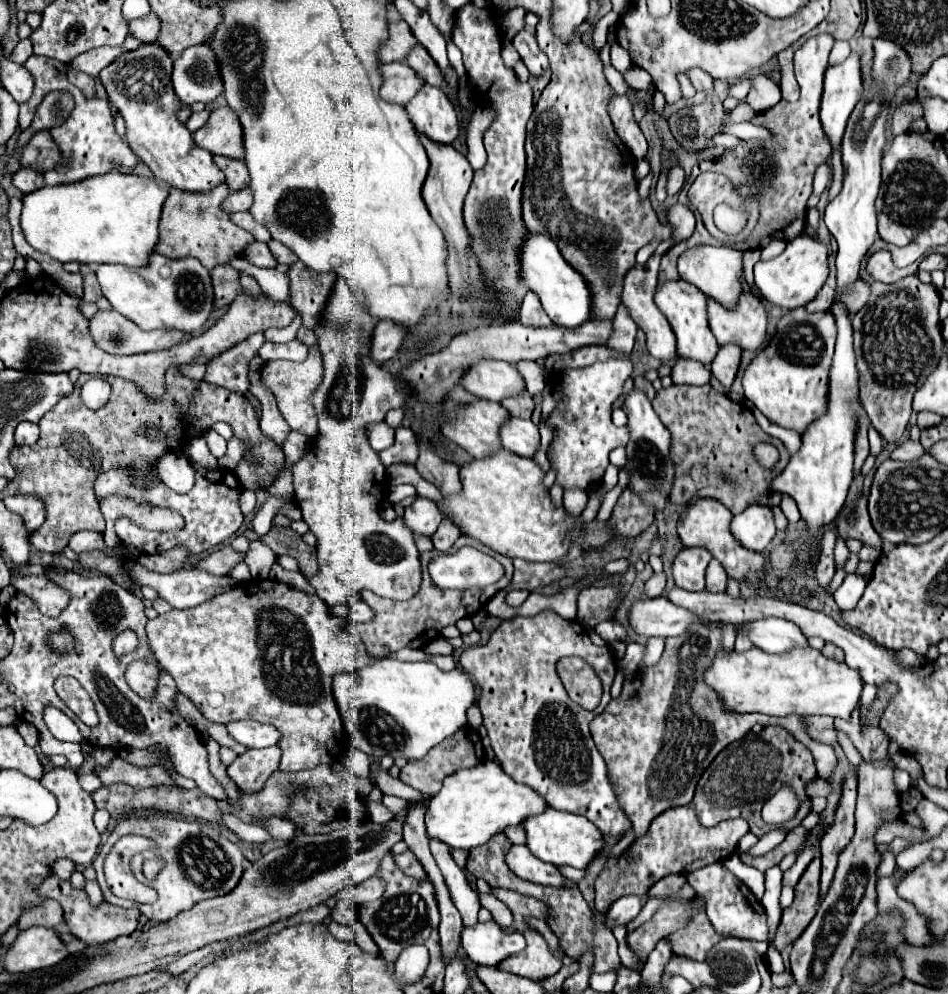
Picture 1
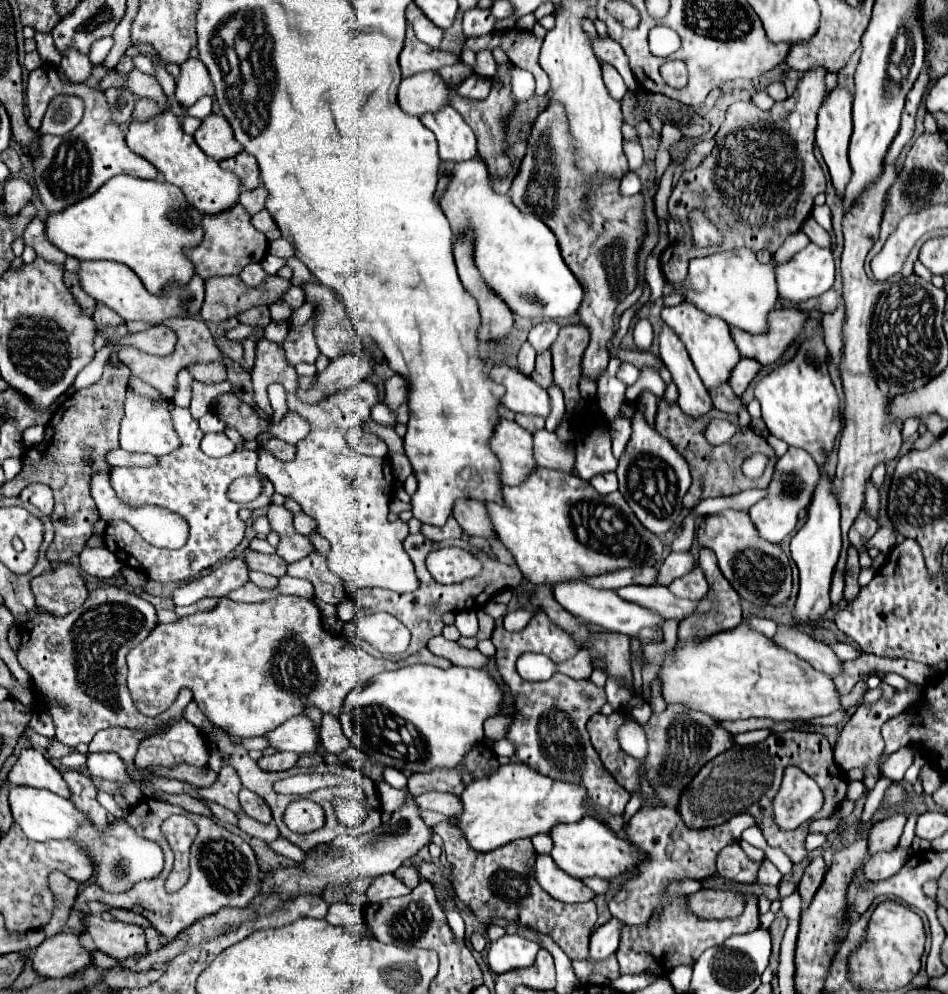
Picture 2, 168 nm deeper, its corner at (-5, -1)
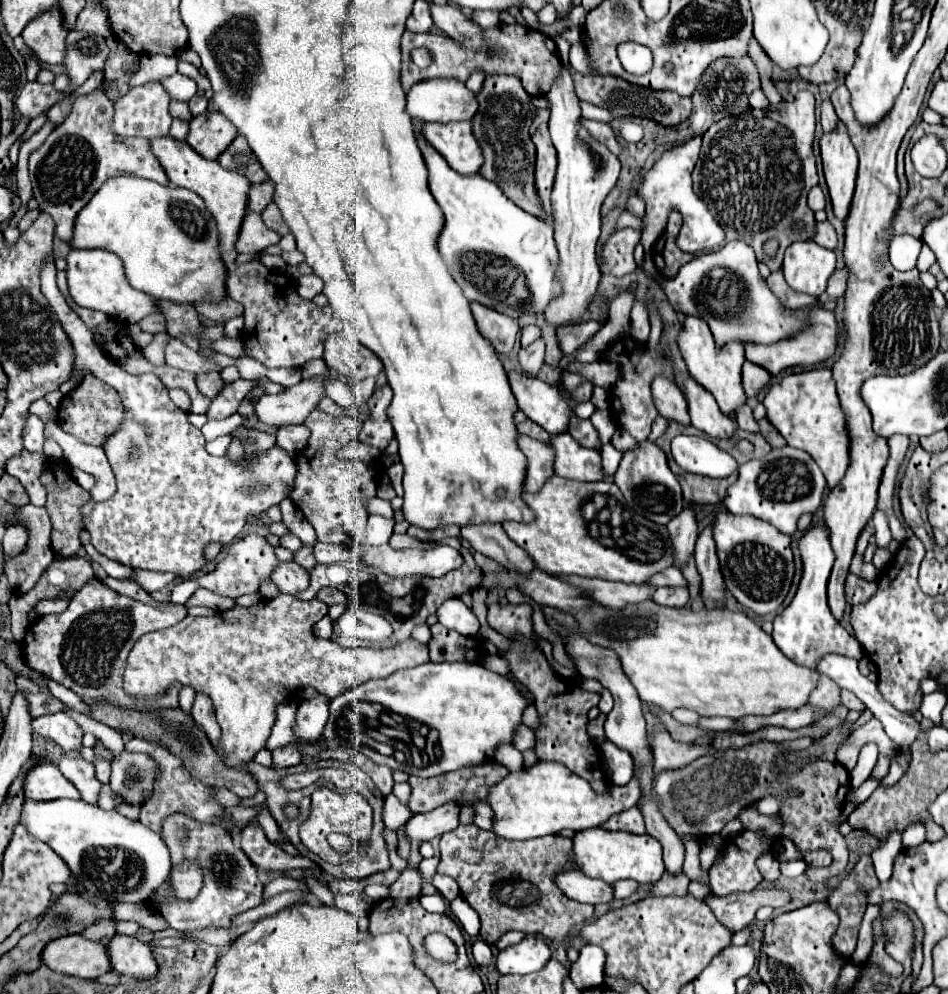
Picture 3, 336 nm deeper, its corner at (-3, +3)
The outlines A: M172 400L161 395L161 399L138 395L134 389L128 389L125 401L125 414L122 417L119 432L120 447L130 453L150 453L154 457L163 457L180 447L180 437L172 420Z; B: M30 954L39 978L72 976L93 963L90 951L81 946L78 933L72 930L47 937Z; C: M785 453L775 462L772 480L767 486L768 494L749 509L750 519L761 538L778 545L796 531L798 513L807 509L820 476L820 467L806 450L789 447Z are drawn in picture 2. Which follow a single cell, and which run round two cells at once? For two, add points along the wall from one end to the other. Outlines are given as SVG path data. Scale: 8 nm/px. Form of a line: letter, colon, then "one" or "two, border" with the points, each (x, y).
A: one
B: one
C: one

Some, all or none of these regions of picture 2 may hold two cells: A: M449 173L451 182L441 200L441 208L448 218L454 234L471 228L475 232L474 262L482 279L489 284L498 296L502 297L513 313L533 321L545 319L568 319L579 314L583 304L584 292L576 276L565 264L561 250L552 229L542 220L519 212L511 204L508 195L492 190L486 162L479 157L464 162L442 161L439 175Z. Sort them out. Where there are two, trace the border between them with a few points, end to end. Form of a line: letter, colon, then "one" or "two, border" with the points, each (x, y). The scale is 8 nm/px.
A: one

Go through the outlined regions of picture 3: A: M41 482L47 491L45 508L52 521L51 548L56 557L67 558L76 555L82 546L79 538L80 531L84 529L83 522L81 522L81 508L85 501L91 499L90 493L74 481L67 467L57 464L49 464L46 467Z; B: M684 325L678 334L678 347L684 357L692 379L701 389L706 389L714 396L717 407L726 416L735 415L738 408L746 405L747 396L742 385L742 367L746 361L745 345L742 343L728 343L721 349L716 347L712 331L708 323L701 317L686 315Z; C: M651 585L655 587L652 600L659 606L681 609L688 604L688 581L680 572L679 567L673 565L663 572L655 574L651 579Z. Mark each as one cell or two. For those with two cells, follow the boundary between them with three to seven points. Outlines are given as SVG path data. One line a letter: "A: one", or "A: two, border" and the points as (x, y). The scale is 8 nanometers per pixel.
A: one
B: one
C: two, border (655, 587), (671, 586), (686, 587)

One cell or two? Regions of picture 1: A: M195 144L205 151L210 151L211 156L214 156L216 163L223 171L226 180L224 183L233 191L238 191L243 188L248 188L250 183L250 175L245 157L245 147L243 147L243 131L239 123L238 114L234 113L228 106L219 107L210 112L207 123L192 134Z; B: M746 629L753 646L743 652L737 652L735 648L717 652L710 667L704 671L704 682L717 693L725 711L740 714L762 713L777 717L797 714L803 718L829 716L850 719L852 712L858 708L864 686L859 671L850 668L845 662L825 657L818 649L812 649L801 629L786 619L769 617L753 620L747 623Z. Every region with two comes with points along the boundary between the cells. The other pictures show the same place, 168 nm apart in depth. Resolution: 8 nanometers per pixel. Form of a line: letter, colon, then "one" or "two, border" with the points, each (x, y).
A: two, border (214, 156), (221, 155), (229, 156), (233, 159), (243, 159)
B: two, border (753, 646), (759, 646), (770, 653), (784, 652), (793, 647), (808, 646)

